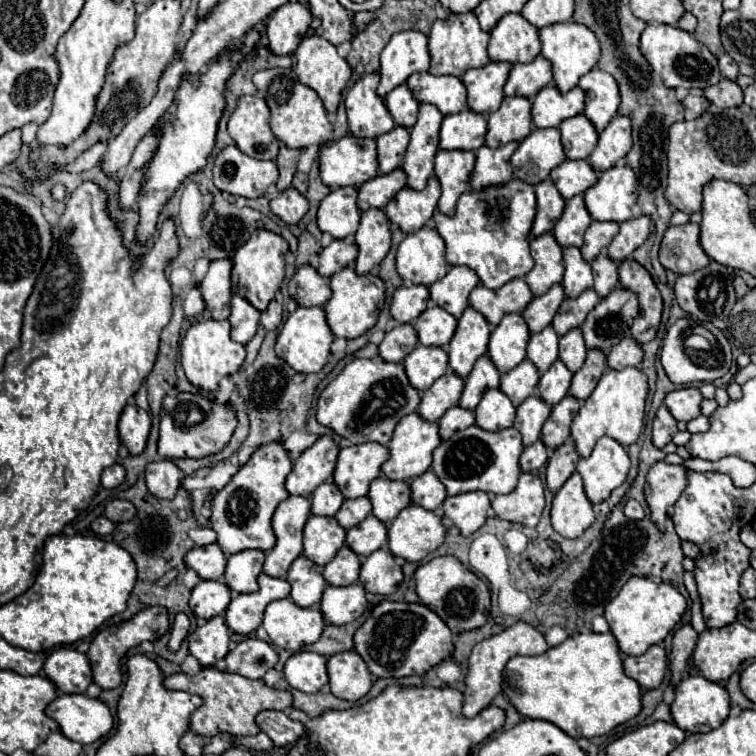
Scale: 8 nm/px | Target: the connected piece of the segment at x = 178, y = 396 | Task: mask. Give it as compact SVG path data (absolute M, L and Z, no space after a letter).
M171 393L163 399L159 427L159 455L165 459L201 459L223 451L237 429L237 415L229 403L217 403L201 393Z

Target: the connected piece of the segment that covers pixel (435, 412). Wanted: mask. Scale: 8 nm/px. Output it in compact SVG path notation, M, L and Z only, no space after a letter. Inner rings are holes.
M447 371L427 391L423 391L421 405L419 405L417 413L427 421L439 421L439 417L449 407L459 403L463 387L465 387L465 379L459 377L457 373Z

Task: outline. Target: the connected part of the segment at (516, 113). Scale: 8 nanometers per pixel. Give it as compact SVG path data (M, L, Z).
M505 97L495 113L487 115L487 139L485 145L501 147L509 141L523 141L533 129L531 101L527 97Z

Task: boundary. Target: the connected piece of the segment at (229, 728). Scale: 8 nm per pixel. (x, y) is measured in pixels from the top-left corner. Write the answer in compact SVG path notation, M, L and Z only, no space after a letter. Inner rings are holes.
M203 667L197 675L189 677L185 673L175 673L165 677L167 689L189 691L203 697L203 705L191 715L191 729L203 737L213 737L217 733L231 733L233 737L241 735L257 735L261 729L255 723L257 713L263 709L277 709L285 711L293 703L293 695L289 691L279 691L265 685L263 679L247 679L237 673L219 671L215 667Z

